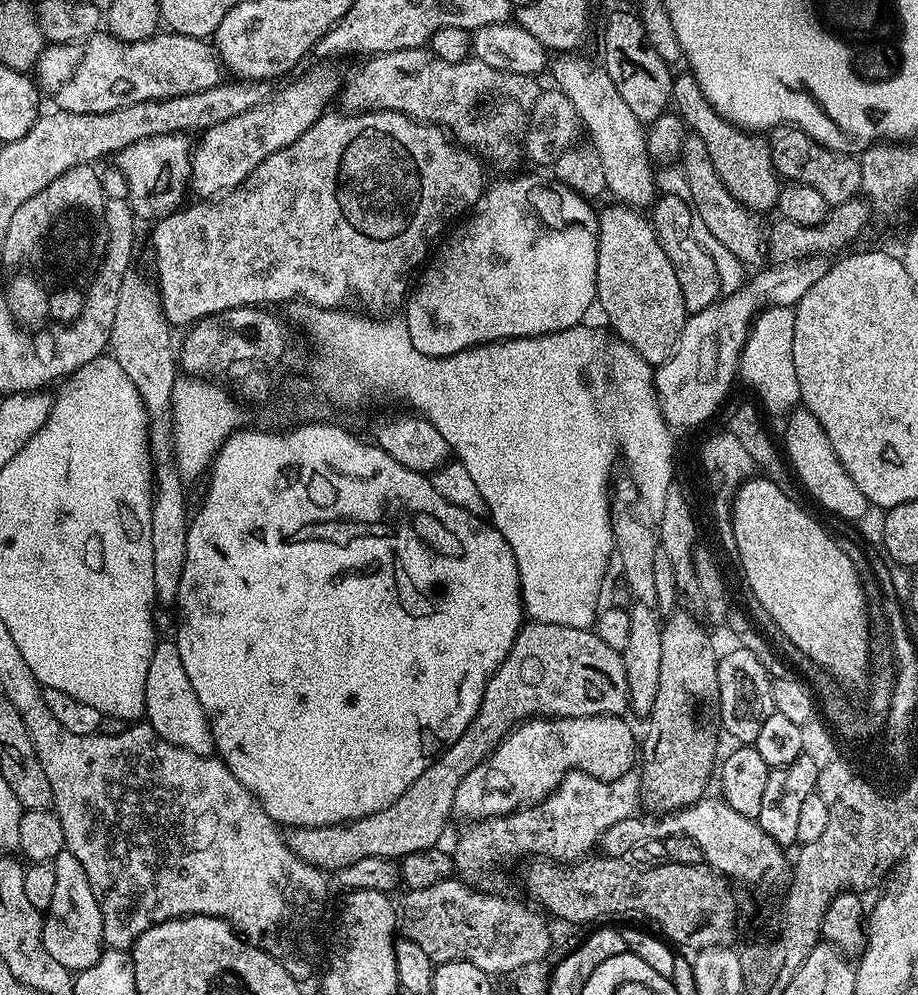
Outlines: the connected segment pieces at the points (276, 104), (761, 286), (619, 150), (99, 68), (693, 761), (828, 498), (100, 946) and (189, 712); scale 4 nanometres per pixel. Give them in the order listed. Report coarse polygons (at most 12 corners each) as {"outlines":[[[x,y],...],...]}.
{"outlines":[[[316,68],[208,128],[191,153],[197,197],[232,191],[333,103]],[[828,256],[759,269],[684,322],[654,372],[669,427],[706,421],[765,306],[795,307]],[[560,54],[555,87],[602,162],[611,199],[651,209],[645,125],[599,63]],[[207,39],[48,44],[34,69],[70,114],[215,88]],[[687,610],[667,613],[646,717],[640,799],[656,814],[705,799],[716,736],[696,711],[718,651]],[[787,417],[786,460],[826,511],[862,519],[868,499],[818,418]],[[82,862],[54,863],[44,945],[74,974],[106,948]],[[157,639],[144,716],[166,742],[216,752],[175,639]]]}

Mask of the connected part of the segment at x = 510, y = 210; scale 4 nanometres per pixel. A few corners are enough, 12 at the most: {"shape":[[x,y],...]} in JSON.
{"shape":[[559,182],[489,183],[403,305],[453,356],[575,328],[598,212]]}

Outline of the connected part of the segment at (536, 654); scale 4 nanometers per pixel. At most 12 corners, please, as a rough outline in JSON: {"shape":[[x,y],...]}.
{"shape":[[528,622],[466,730],[386,810],[294,828],[321,870],[435,848],[462,778],[533,718],[630,708],[595,630]]}

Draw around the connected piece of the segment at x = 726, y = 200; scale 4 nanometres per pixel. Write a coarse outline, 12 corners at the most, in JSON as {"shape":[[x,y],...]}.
{"shape":[[685,135],[678,164],[693,213],[745,266],[769,255],[763,219]]}

